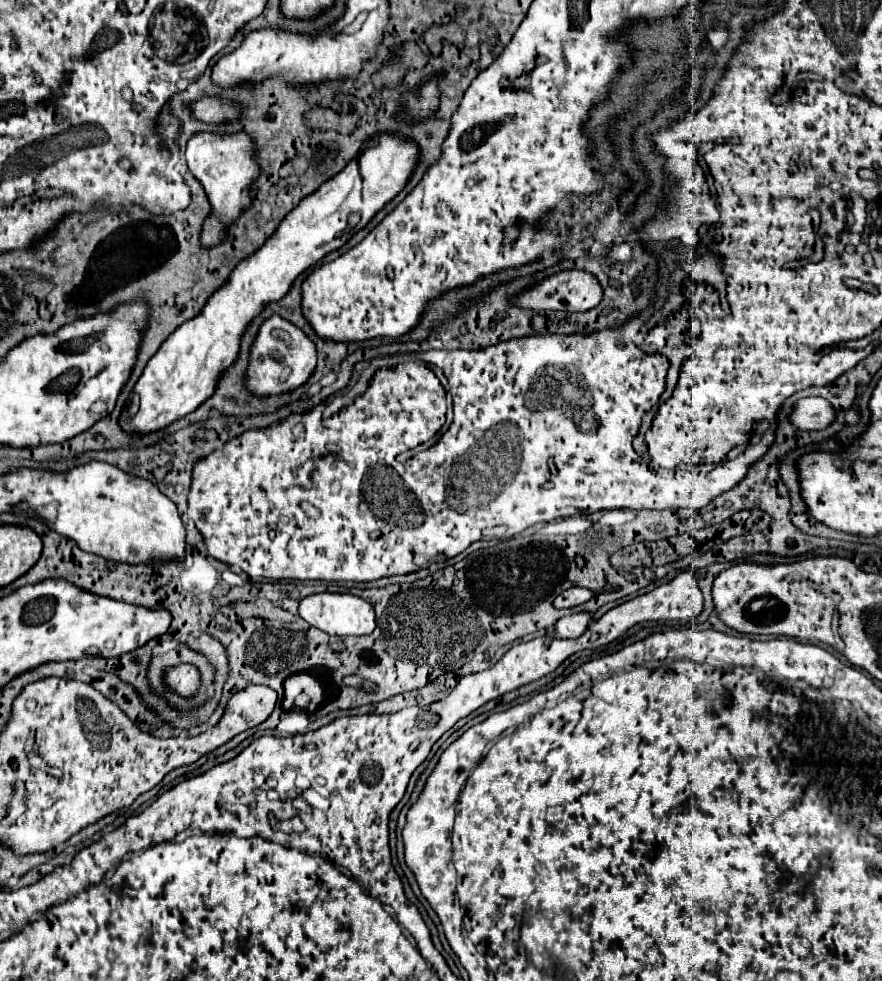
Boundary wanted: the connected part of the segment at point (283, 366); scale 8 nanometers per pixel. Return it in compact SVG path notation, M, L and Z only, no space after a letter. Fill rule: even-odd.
M273 314L259 326L259 332L251 344L249 364L245 372L245 388L247 392L251 392L251 396L257 398L291 392L309 380L309 376L315 370L315 364L317 364L317 352L313 342L303 332L299 332L297 326L293 326L279 314ZM277 332L285 332L289 336L289 344L283 338L279 338Z

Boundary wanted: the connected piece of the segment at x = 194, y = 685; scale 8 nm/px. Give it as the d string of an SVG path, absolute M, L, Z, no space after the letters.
M181 664L177 668L169 668L165 674L167 684L171 684L171 690L175 690L177 694L191 698L195 696L197 688L199 688L199 672L195 666L191 664Z

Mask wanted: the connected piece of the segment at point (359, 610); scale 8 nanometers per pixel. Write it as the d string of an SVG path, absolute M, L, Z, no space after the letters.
M323 592L305 596L299 602L299 616L331 636L363 636L375 630L375 610L369 602L350 593Z

